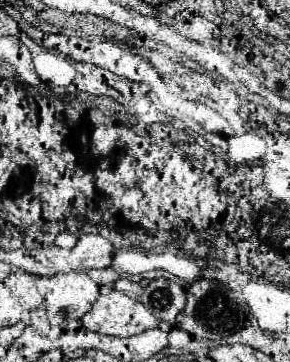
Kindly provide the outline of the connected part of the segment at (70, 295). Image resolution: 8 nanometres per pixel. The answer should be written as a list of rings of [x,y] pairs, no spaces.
[[[84,271],[58,273],[50,279],[46,293],[48,321],[66,327],[70,319],[80,319],[96,301],[100,287]]]

